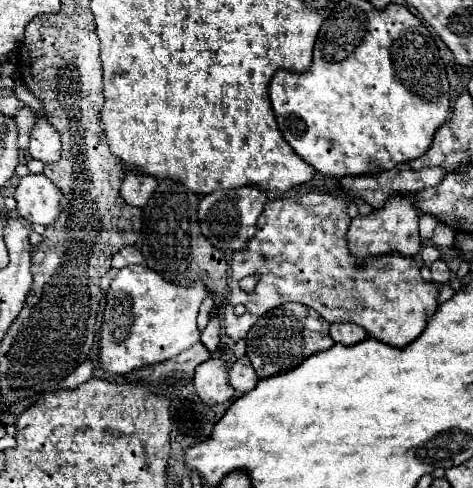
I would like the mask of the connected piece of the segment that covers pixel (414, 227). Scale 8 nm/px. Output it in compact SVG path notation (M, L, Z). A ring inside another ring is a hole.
M392 196L384 208L374 208L368 216L356 216L348 230L348 244L350 250L356 254L358 262L362 262L368 254L388 254L400 252L404 256L416 256L420 252L420 232L418 232L418 208L408 196ZM364 248L366 252L360 252Z

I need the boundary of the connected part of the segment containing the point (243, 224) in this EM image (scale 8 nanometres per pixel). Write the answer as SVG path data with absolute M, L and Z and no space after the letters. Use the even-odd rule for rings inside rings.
M244 186L244 188L234 188L234 190L218 190L212 194L206 194L200 200L198 208L198 220L202 234L220 250L240 250L246 246L246 242L254 236L256 232L256 220L264 210L266 204L266 192L260 190L258 186Z

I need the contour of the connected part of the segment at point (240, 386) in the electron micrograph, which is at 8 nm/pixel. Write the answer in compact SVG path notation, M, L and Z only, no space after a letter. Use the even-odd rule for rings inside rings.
M242 356L242 358L238 358L238 360L232 364L228 382L234 386L234 390L236 390L238 394L246 394L246 392L250 392L252 388L256 388L258 376L256 376L256 372L254 372L254 368L252 368L248 356Z

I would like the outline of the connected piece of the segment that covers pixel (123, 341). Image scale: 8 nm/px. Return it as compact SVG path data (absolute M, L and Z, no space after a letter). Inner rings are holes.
M126 266L122 268L106 294L106 310L104 310L104 324L100 332L100 364L104 370L112 374L128 374L134 368L142 368L148 364L158 364L168 358L178 356L180 352L188 350L192 344L200 340L200 330L196 326L196 316L202 300L208 296L202 280L190 284L188 288L174 286L164 280L158 272L152 272L146 266Z

